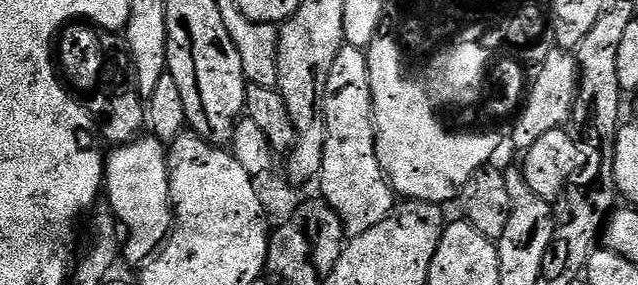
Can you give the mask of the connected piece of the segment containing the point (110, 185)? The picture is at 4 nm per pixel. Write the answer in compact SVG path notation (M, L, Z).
M142 135L136 141L116 146L112 152L104 158L103 189L106 194L109 192L107 204L123 230L124 260L140 266L166 244L171 233L167 149L156 137Z

